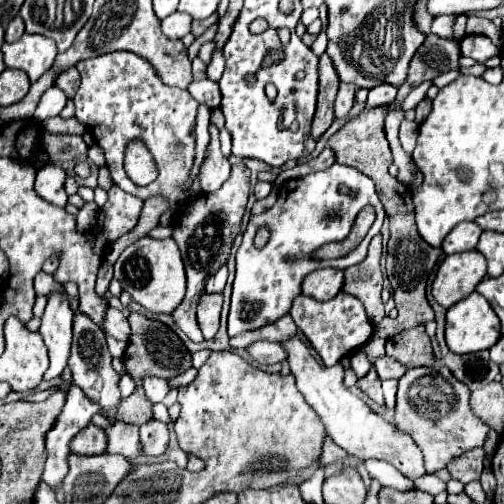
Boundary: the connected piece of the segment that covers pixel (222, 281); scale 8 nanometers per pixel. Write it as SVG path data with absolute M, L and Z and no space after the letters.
M226 265L220 267L206 283L206 293L222 293L224 291L224 285L226 285L226 275L228 275L228 269Z

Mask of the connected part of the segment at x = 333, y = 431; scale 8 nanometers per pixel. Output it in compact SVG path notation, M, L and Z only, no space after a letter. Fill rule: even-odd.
M294 335L288 341L282 341L282 347L286 349L286 361L290 365L292 375L296 377L296 385L300 393L306 397L308 405L318 413L322 419L326 433L340 445L346 453L362 457L362 459L384 459L392 463L400 473L404 473L410 479L416 479L418 475L424 475L422 465L422 451L414 443L414 439L400 429L392 427L388 421L384 421L380 415L372 413L370 407L356 395L352 395L344 385L344 367L342 363L336 363L334 367L322 367L306 347L306 343Z

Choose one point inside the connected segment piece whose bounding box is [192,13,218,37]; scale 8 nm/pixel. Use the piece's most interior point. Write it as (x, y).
(198, 27)

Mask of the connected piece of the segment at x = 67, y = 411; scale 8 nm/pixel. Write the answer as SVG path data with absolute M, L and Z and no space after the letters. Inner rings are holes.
M70 385L68 395L66 395L66 405L46 437L48 461L46 461L42 479L48 485L62 483L62 479L66 477L66 471L68 471L66 459L70 455L70 443L92 421L92 417L98 411L100 411L98 403L94 403L92 399L86 399L86 395L84 395L84 391L80 391L80 387Z

